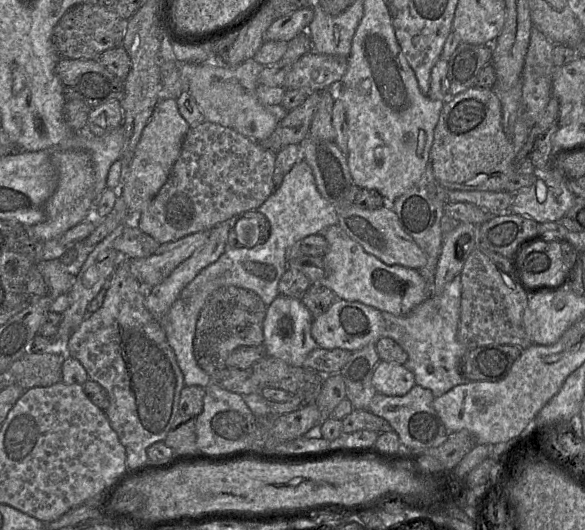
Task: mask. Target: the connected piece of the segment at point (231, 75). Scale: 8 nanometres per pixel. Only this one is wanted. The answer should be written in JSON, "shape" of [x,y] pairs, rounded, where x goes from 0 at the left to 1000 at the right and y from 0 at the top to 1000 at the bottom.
{"shape":[[[432,109],[407,125],[306,119],[315,172],[325,174],[332,183],[349,225],[395,242],[439,268],[458,260],[477,230],[458,204],[444,194],[438,177],[441,145],[451,126]]]}

